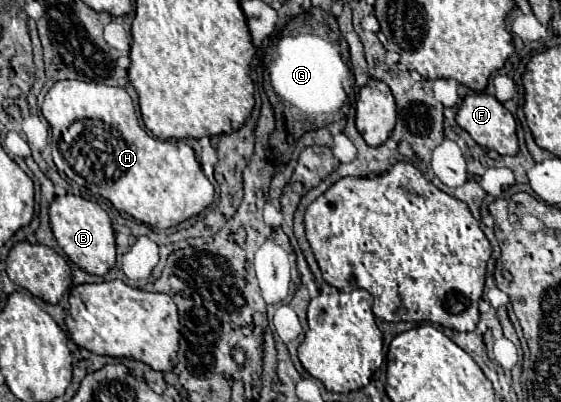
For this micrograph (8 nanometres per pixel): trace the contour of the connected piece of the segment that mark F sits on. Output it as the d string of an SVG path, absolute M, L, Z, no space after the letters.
M471 93L463 97L463 103L455 119L457 119L457 125L465 129L483 149L493 149L499 155L517 155L519 145L517 145L517 135L515 135L515 119L493 95Z

